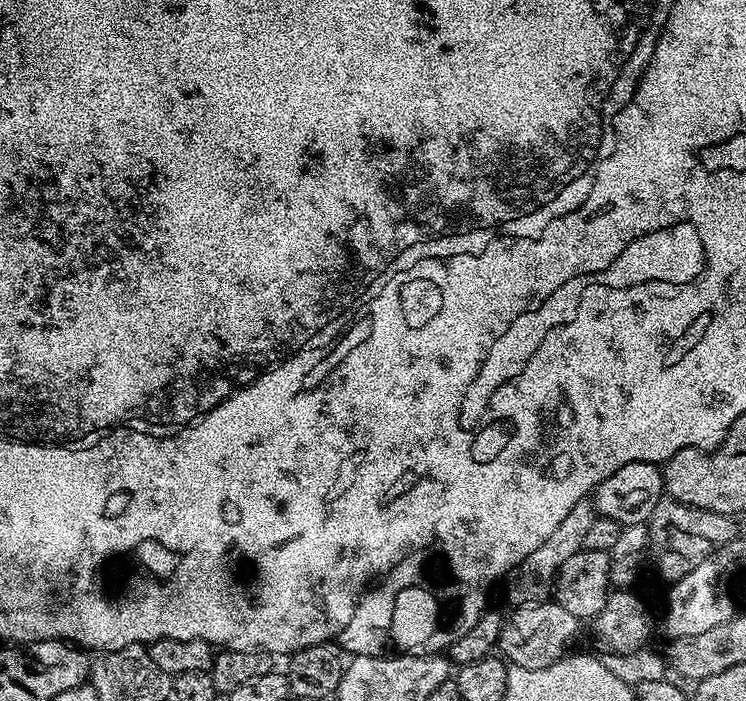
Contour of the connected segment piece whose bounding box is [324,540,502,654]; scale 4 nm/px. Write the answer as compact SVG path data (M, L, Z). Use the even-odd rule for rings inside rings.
M424 540L424 548L412 543L412 548L408 548L408 556L400 556L400 560L396 560L388 572L378 572L378 592L356 592L356 596L352 596L352 612L348 612L348 620L344 620L344 624L332 632L332 639L324 636L324 644L335 642L341 649L353 648L351 651L356 654L363 653L365 649L372 654L402 654L402 646L399 646L400 642L394 636L394 618L400 596L404 592L426 592L432 596L436 616L440 612L440 645L445 650L451 649L452 643L462 638L462 634L467 634L474 622L484 615L489 607L488 591L492 584L502 580L501 573L493 571L487 573L486 578L480 578L484 580L477 584L468 585L460 573L462 568L453 553L436 552L436 540ZM404 560L408 560L408 564L404 564ZM400 564L404 564L404 568L400 568Z

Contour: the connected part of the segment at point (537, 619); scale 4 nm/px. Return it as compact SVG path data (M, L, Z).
M529 602L513 607L512 617L500 625L498 652L511 667L522 670L542 670L554 666L554 662L569 655L572 643L580 632L581 621L570 614L560 604L549 602Z

